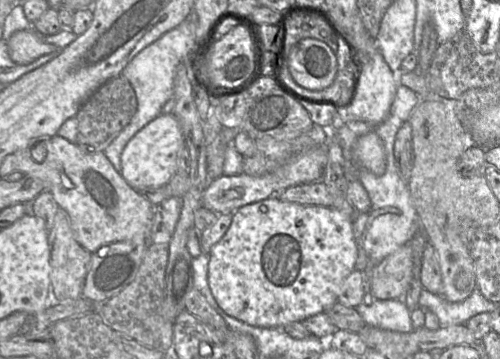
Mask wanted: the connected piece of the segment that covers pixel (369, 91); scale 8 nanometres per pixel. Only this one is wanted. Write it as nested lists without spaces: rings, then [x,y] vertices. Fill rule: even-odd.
[[[380,50],[360,57],[359,72],[353,97],[345,107],[338,107],[338,123],[349,120],[360,120],[371,124],[383,122],[389,115],[390,108],[396,95],[400,77],[387,64]]]

